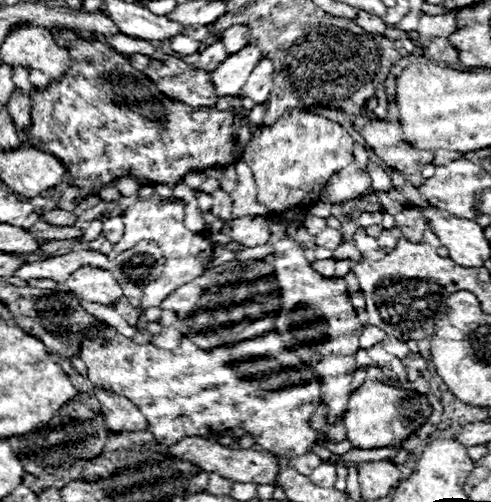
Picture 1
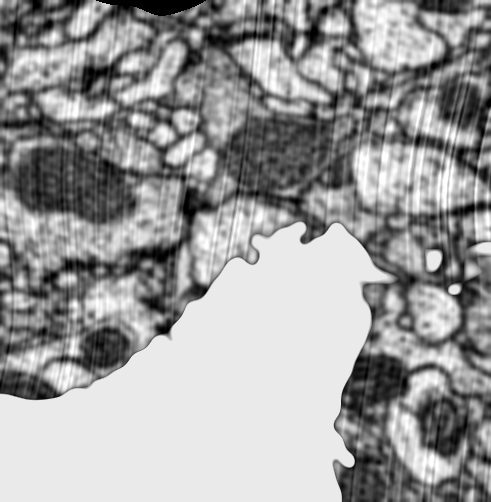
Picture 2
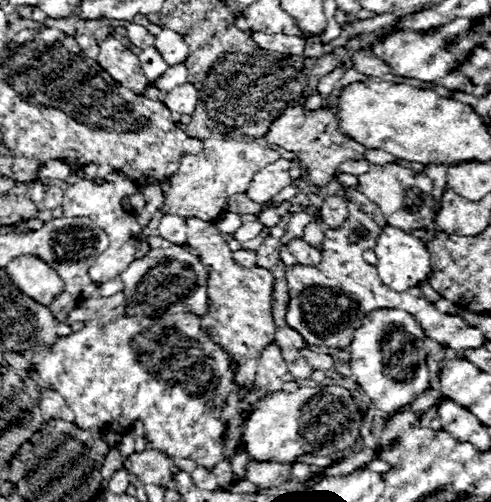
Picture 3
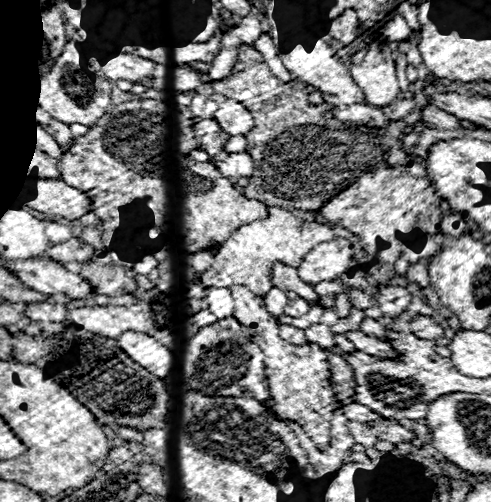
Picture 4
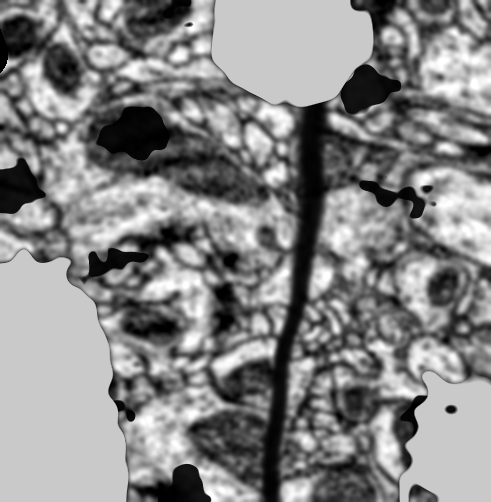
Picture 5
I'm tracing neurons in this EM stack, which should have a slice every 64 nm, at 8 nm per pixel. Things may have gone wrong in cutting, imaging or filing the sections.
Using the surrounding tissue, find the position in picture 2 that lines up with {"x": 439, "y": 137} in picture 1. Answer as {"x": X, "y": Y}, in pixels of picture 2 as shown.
{"x": 391, "y": 202}

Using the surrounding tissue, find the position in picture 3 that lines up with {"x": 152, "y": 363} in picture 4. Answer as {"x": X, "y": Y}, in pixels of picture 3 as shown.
{"x": 44, "y": 294}

